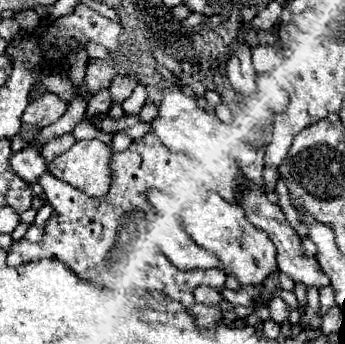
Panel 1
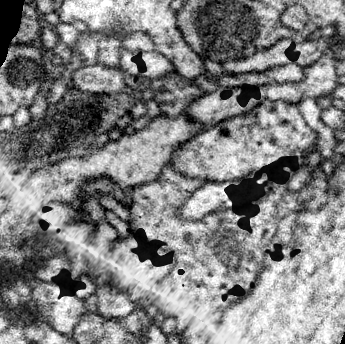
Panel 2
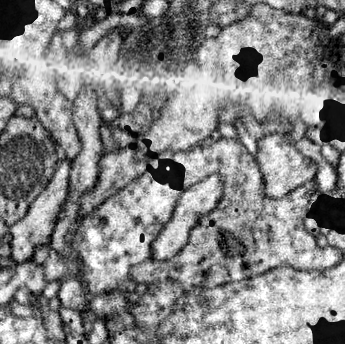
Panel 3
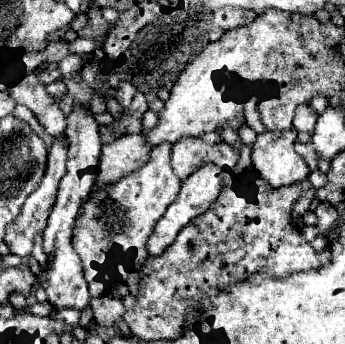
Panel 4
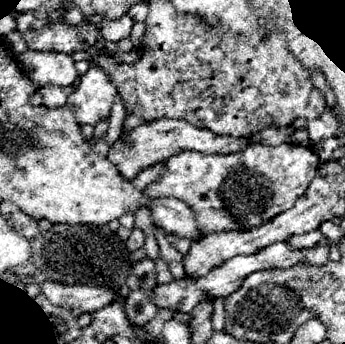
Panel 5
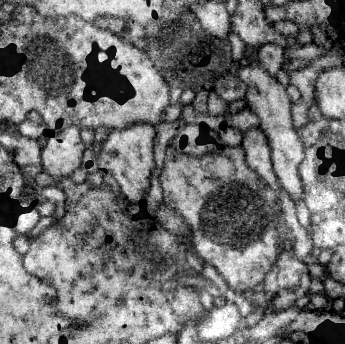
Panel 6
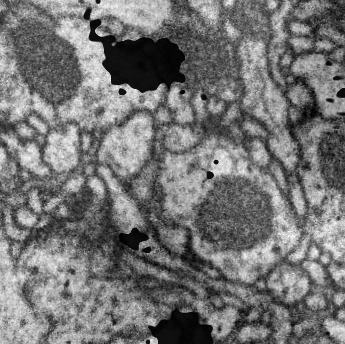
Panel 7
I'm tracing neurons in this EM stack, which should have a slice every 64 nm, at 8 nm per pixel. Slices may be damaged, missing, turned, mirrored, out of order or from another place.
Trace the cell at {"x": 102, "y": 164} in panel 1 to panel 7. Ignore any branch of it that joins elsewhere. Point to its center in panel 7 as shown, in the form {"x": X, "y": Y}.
{"x": 61, "y": 153}

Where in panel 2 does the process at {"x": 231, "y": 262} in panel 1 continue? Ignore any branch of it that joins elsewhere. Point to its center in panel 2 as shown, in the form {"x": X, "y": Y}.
{"x": 272, "y": 132}

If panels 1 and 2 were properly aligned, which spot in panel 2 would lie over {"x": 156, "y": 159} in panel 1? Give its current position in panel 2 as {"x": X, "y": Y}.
{"x": 163, "y": 192}

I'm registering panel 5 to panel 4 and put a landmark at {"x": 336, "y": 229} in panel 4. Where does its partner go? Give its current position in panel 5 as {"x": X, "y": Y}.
{"x": 117, "y": 8}

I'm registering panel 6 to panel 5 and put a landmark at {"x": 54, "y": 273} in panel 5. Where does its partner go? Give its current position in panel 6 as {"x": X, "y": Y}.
{"x": 178, "y": 17}

